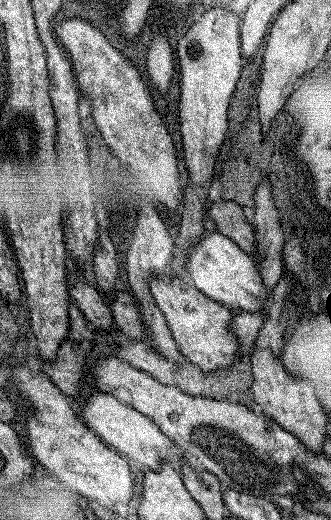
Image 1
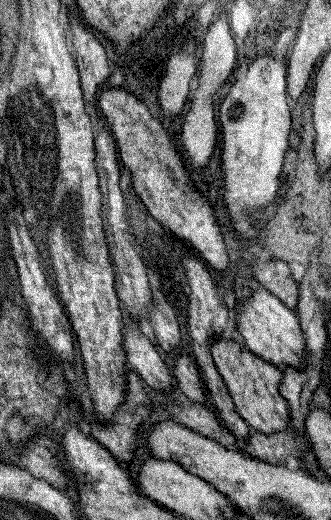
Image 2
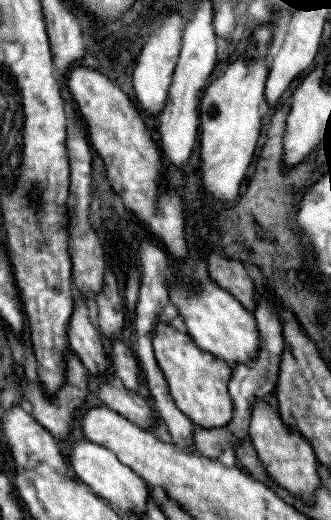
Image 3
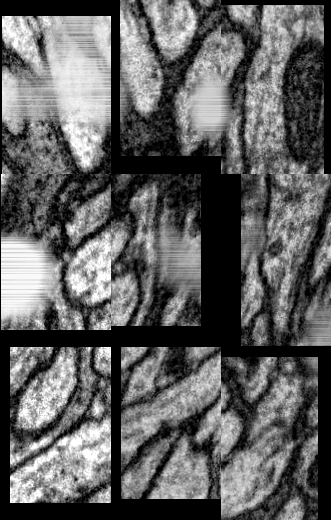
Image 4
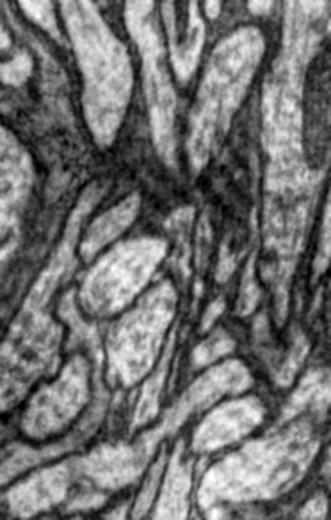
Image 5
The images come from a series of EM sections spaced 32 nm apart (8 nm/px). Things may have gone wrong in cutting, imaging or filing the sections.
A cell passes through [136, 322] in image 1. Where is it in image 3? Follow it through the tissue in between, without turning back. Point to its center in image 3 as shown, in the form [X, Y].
[122, 361]

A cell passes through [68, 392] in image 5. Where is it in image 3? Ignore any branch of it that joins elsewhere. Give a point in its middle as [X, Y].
[286, 454]

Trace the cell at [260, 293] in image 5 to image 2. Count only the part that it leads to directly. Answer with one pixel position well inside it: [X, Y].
[141, 355]

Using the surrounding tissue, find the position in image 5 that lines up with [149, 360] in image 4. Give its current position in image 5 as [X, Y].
[155, 374]

